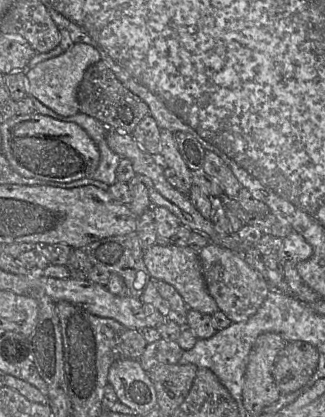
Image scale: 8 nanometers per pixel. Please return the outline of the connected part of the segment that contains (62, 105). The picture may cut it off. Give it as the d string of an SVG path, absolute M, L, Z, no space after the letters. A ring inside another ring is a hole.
M75 43L61 55L42 61L25 72L28 96L35 97L61 116L73 116L79 113L79 85L86 70L99 60L99 53L92 46Z

